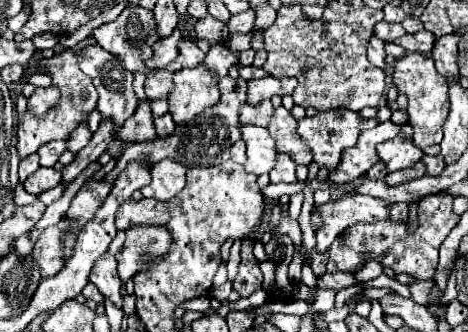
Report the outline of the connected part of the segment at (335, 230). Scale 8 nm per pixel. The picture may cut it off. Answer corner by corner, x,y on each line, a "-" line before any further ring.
356,195
350,199
340,199
340,203
324,203
314,207
314,211
322,211
326,215
326,227
316,231
316,251
326,253
338,233
342,233
350,223
376,223
388,221
390,209
394,203
386,199
376,199
370,195

